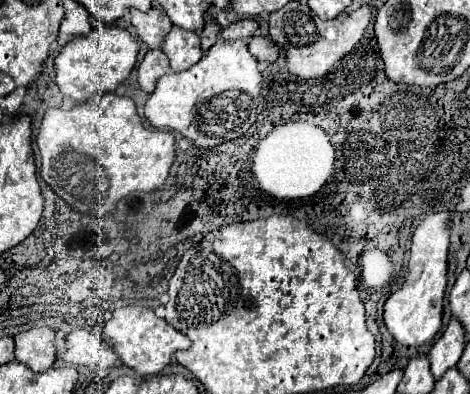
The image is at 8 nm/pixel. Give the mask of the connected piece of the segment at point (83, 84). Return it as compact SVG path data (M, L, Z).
M105 26L91 30L85 36L75 36L59 50L59 56L55 58L55 82L61 94L73 98L77 104L101 92L115 92L115 88L131 74L137 62L137 52L139 44L125 28Z

